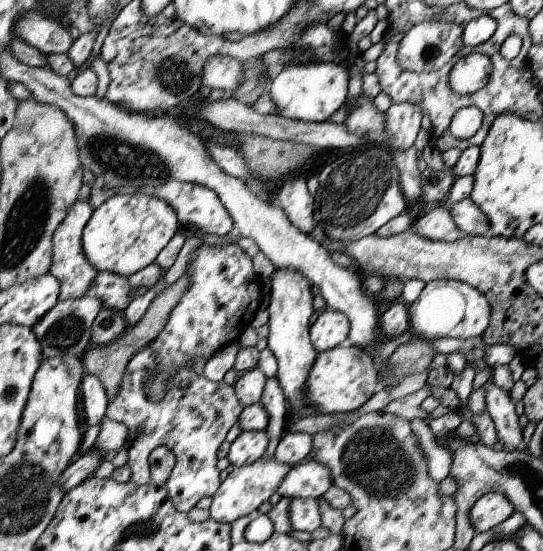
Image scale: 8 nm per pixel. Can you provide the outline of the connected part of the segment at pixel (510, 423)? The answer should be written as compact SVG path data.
M491 379L484 387L486 388L485 409L494 420L498 441L504 443L508 452L526 451L527 445L522 438L523 427L518 423L519 416L516 414L513 399Z

